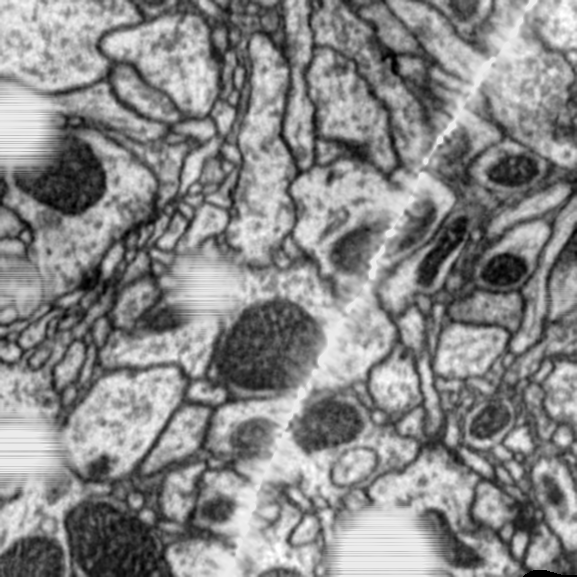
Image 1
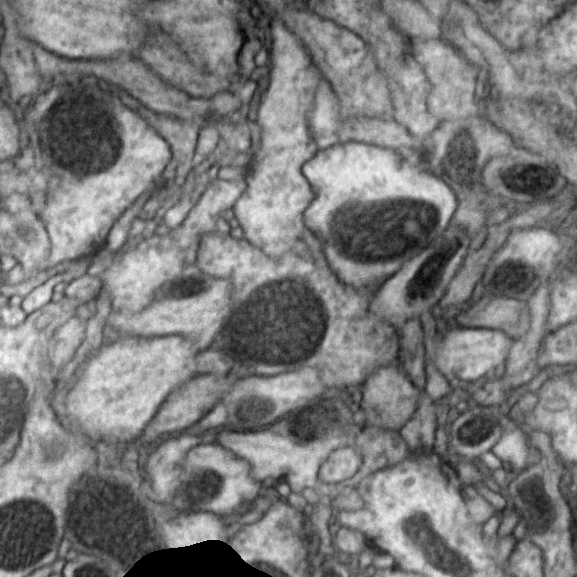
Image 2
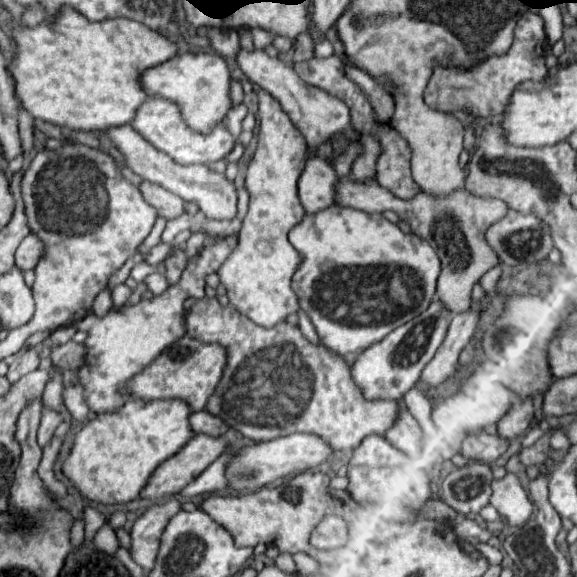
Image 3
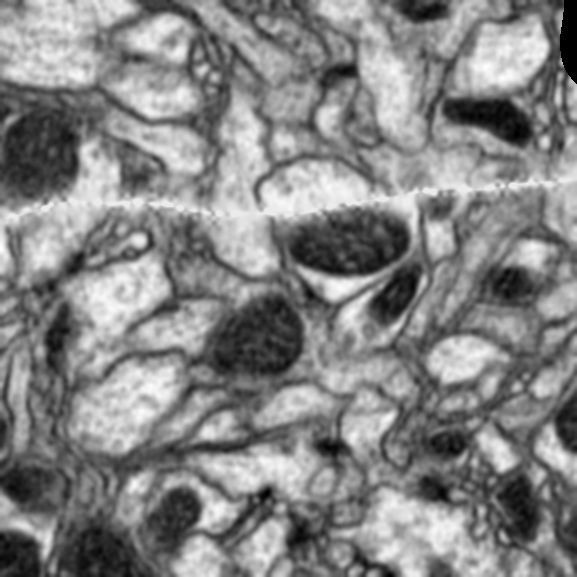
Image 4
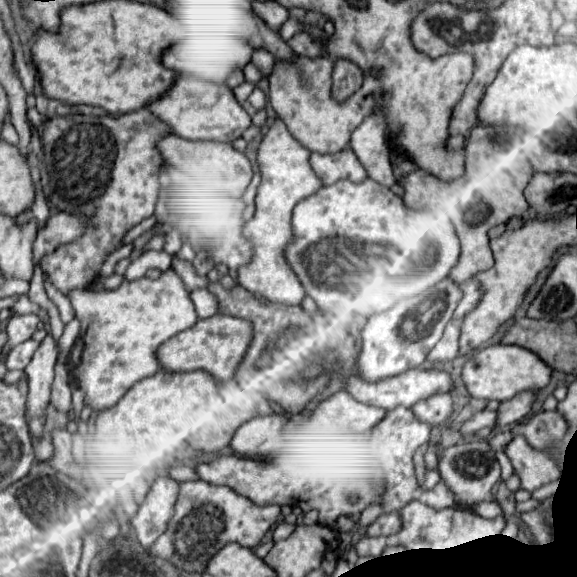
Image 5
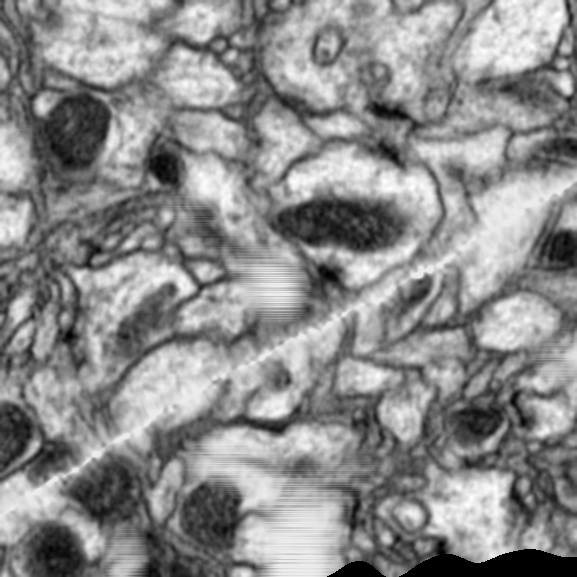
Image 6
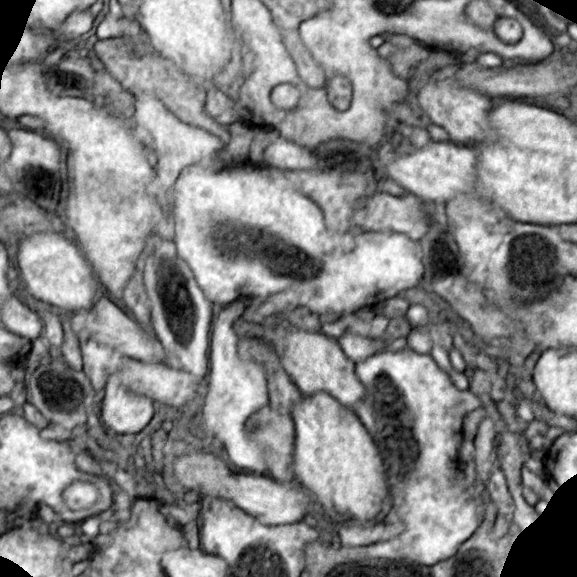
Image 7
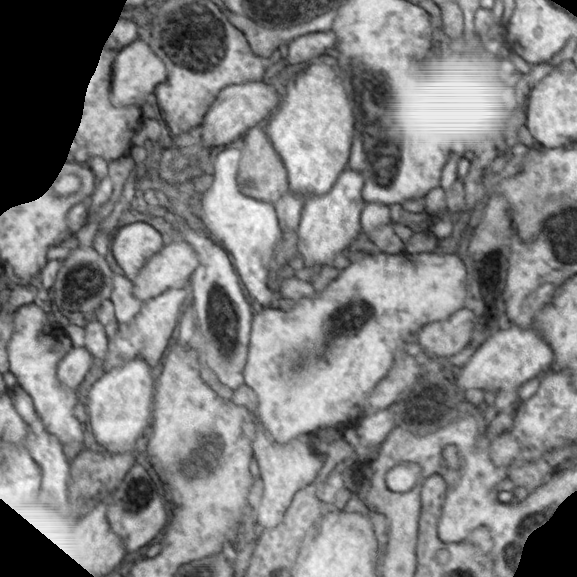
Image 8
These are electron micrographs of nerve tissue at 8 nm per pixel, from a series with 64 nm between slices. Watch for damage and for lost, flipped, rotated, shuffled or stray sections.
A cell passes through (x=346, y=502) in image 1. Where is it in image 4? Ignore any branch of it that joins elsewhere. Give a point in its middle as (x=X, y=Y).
(x=348, y=513)

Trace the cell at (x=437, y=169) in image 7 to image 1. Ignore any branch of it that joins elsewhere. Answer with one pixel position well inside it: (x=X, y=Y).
(x=135, y=94)

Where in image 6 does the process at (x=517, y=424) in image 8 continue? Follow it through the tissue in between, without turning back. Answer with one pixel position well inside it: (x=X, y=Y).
(x=198, y=20)

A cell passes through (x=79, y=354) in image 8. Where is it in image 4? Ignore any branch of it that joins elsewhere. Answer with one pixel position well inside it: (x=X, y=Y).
(x=521, y=415)

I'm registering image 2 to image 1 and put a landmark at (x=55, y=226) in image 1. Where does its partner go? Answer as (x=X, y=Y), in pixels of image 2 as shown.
(x=67, y=190)

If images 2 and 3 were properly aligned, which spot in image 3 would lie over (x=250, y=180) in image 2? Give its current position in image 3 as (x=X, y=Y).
(x=236, y=245)

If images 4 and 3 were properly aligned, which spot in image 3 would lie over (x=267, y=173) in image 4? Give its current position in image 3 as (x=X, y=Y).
(x=300, y=221)

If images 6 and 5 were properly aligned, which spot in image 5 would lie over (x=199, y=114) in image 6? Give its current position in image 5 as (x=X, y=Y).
(x=210, y=147)

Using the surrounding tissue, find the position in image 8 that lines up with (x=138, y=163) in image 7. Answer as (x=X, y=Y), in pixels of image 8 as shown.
(x=239, y=471)

